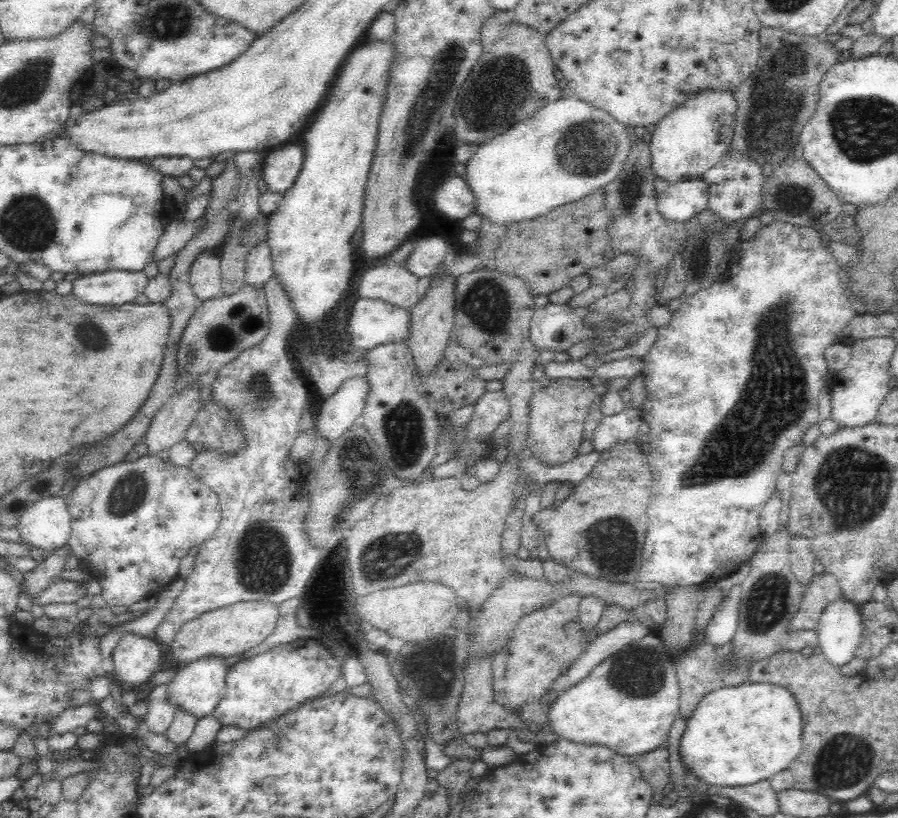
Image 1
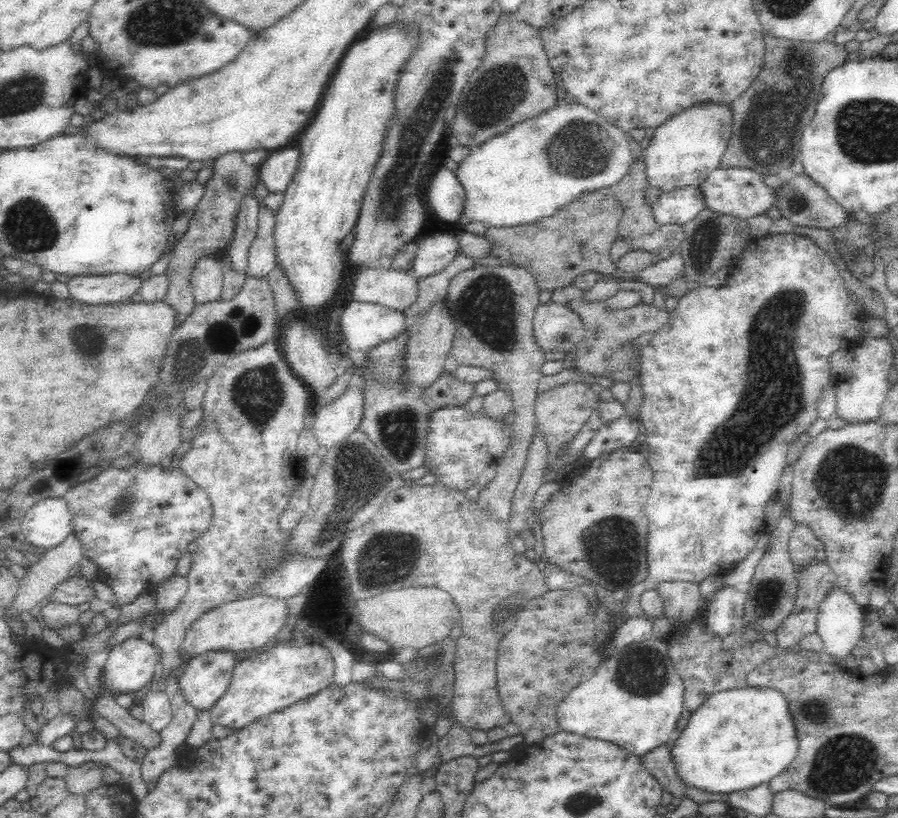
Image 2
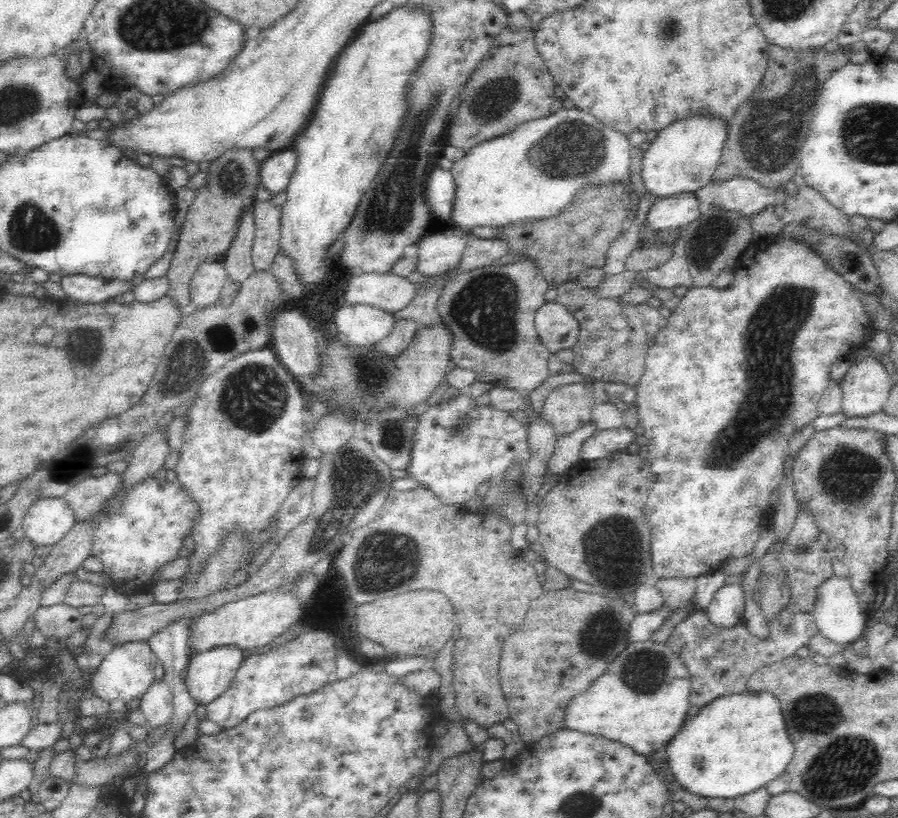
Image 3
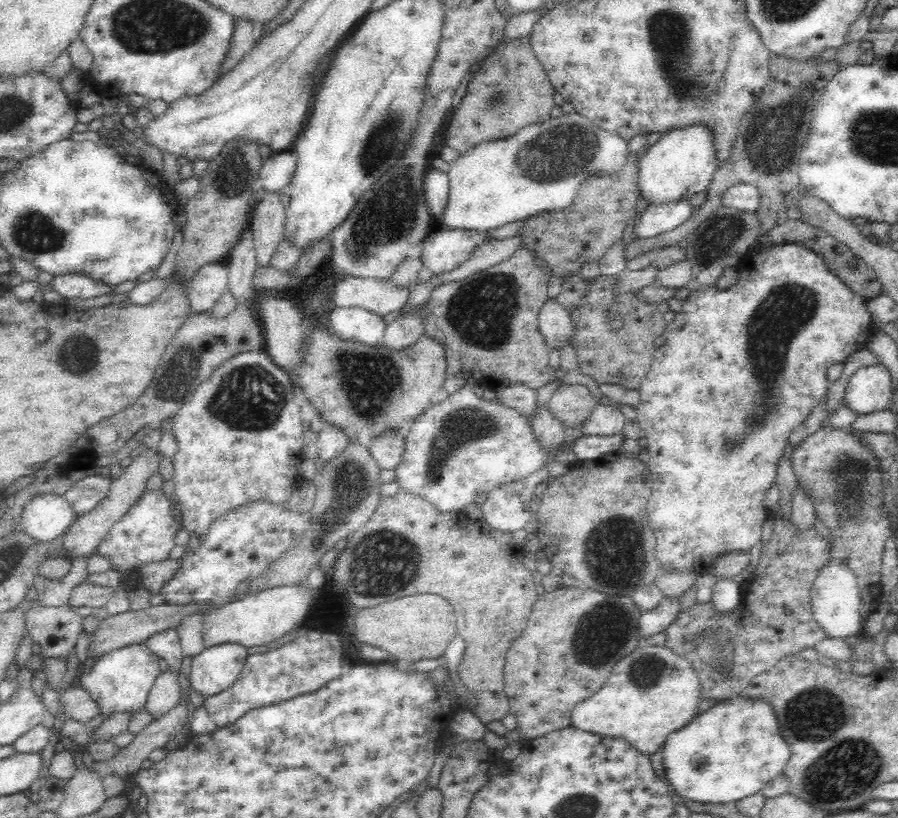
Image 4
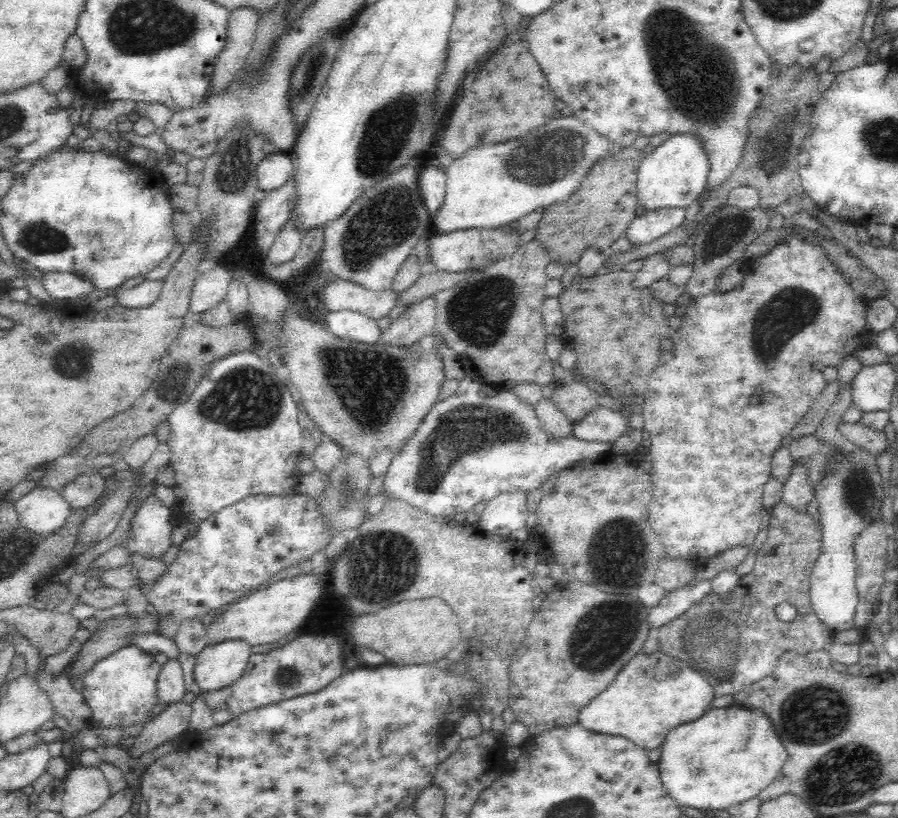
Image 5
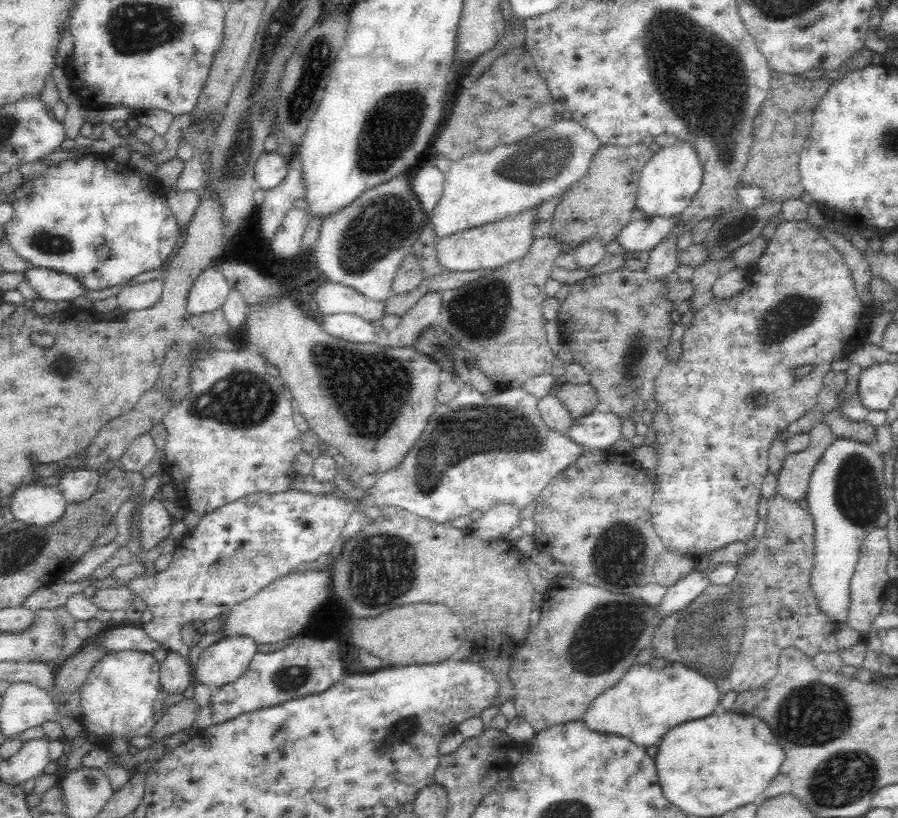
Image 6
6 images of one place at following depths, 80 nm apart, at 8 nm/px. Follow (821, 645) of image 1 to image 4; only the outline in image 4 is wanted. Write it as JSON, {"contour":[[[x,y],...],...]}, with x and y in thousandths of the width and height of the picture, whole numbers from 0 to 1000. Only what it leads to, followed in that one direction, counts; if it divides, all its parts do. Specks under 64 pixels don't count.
{"contour":[[[925,686],[911,699],[911,705],[903,721],[903,737],[909,760],[919,773],[920,779],[940,782],[940,780],[947,780],[947,778],[960,779],[962,776],[963,754],[959,749],[961,743],[959,741],[958,725],[952,704],[942,693],[933,692]]]}

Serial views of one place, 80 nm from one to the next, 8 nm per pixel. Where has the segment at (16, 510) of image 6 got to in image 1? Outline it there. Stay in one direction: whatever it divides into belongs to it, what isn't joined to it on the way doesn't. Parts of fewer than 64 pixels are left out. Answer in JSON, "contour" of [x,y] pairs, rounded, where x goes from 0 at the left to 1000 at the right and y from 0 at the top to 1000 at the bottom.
{"contour":[[[50,606],[28,619],[18,643],[24,664],[53,675],[73,666],[79,652],[79,632],[71,608]]]}

